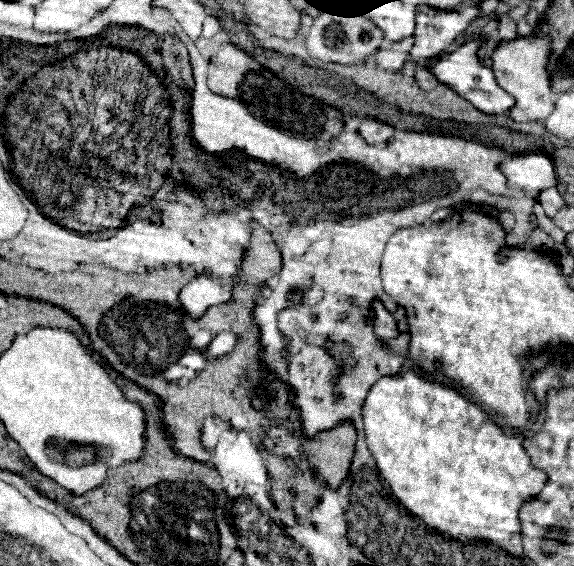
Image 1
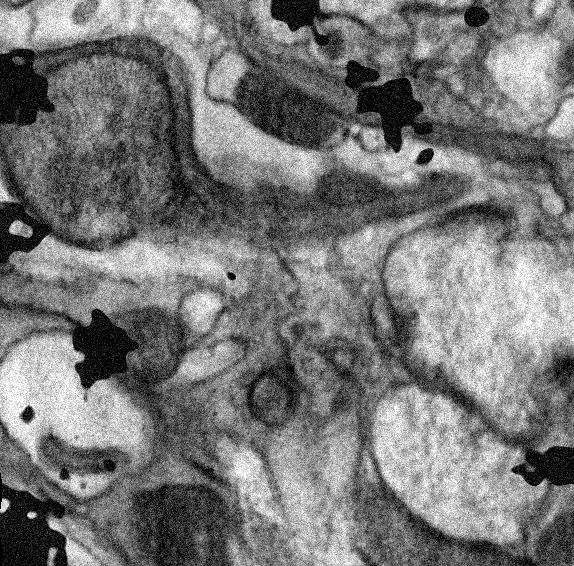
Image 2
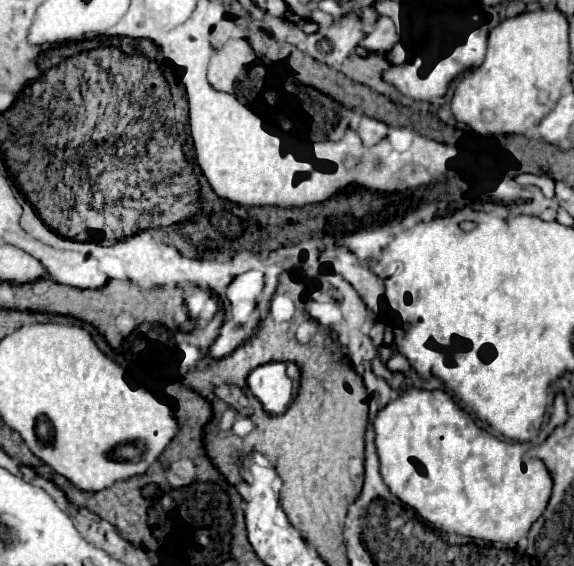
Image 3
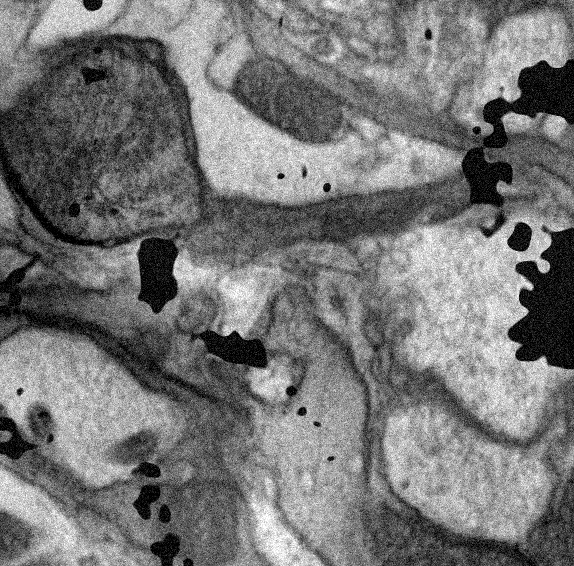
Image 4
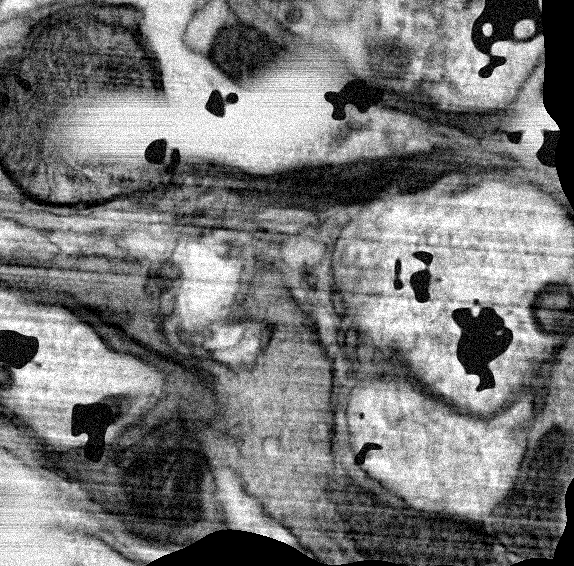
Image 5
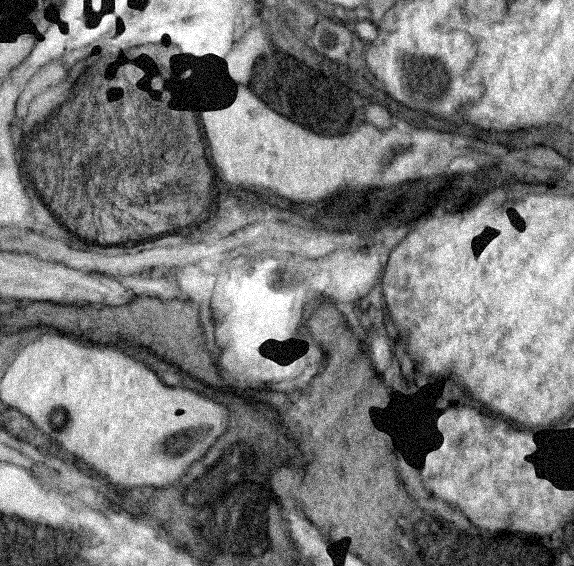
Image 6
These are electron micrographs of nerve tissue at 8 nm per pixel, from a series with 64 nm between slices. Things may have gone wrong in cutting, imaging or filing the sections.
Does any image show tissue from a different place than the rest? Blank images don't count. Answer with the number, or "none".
none

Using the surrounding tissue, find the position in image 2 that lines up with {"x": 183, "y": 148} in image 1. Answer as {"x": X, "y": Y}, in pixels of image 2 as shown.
{"x": 184, "y": 154}

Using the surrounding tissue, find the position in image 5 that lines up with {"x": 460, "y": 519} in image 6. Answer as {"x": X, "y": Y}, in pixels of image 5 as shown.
{"x": 394, "y": 500}

